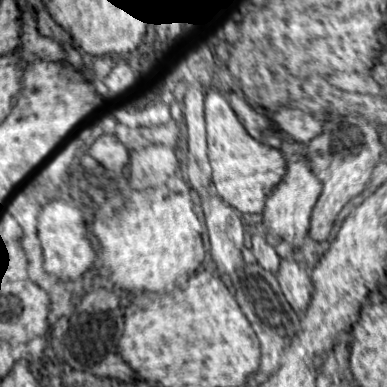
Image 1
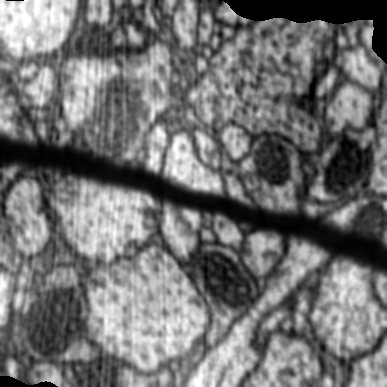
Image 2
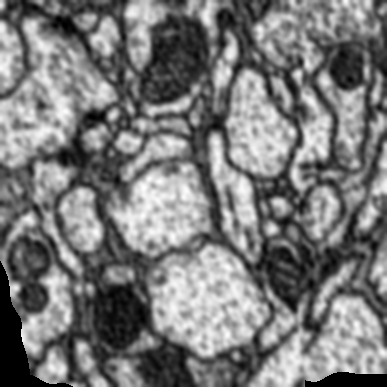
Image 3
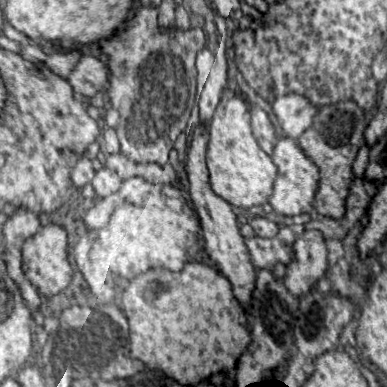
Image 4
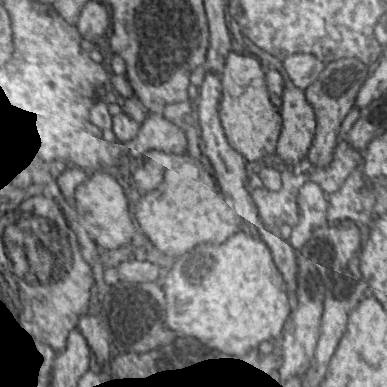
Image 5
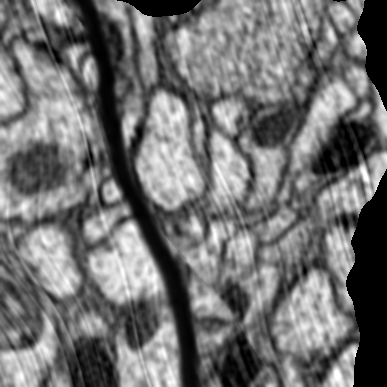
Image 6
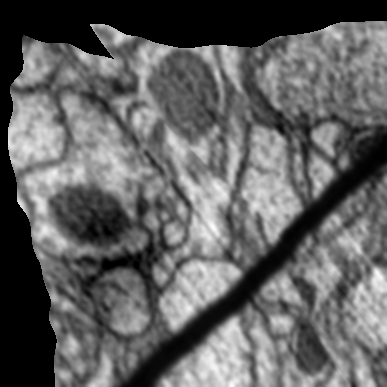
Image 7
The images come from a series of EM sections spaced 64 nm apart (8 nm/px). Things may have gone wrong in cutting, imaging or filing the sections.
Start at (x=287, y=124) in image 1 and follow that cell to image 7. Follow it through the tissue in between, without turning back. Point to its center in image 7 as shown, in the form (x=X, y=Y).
(x=331, y=136)

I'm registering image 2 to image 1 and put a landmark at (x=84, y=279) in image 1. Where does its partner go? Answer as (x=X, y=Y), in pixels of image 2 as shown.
(x=44, y=257)

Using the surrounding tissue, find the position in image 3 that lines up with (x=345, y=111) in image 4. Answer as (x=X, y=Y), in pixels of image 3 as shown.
(x=353, y=47)

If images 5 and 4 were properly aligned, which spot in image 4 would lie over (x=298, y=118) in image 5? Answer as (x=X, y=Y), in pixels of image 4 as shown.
(x=295, y=165)

